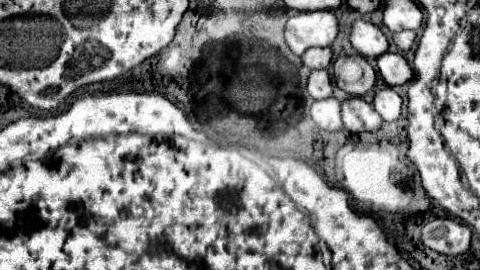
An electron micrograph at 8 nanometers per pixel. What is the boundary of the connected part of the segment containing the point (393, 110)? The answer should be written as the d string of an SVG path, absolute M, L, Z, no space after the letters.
M383 89L383 91L375 93L373 107L383 117L383 121L397 121L401 117L403 99L395 89Z

